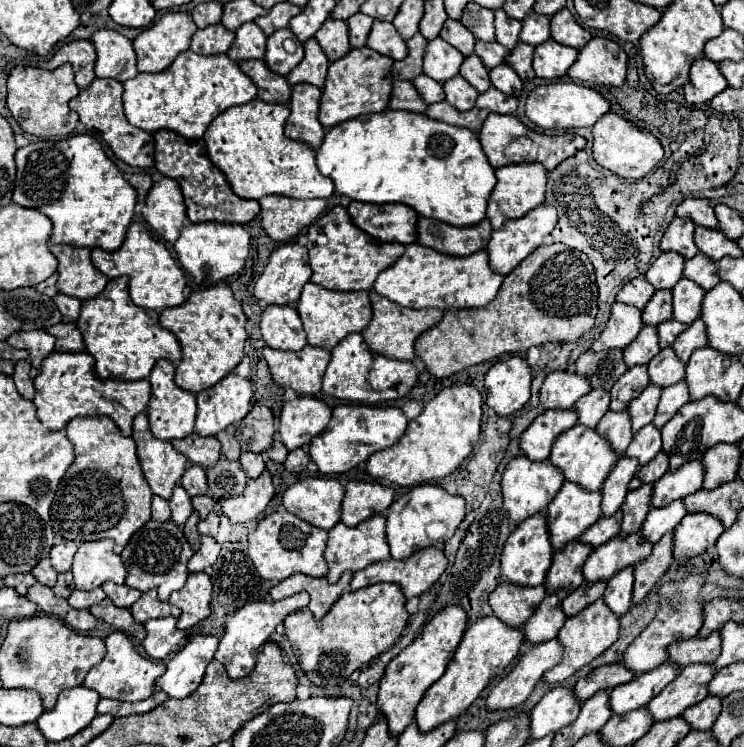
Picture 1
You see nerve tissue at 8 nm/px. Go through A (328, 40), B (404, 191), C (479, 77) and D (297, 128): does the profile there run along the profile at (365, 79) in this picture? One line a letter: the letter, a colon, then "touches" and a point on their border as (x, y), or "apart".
A: touches (341, 57)
B: touches (357, 117)
C: apart
D: touches (318, 111)

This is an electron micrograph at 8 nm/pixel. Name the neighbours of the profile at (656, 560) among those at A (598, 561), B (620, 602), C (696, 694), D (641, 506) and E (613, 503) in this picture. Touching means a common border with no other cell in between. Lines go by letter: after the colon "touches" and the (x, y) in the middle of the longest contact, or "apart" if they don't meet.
A: touches (645, 558)
B: touches (632, 585)
C: apart
D: apart
E: apart

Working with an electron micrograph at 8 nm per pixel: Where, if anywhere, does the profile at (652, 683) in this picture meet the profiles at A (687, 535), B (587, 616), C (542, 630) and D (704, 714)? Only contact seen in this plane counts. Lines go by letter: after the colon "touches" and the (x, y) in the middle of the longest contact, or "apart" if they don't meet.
A: apart
B: apart
C: apart
D: apart

